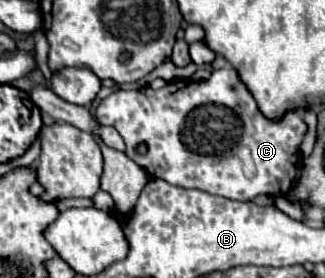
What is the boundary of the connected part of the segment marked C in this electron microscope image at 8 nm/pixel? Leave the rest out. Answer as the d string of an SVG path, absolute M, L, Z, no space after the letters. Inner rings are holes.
M215 69L207 81L169 81L163 89L157 91L151 87L143 87L139 91L117 89L97 107L97 121L119 131L127 145L127 157L131 157L149 175L175 187L199 189L237 201L249 201L257 195L285 195L297 179L301 161L299 145L307 135L307 123L293 109L285 111L281 119L265 117L257 109L255 97L249 93L241 77L237 77L235 69ZM139 145L147 147L145 155L137 153Z

